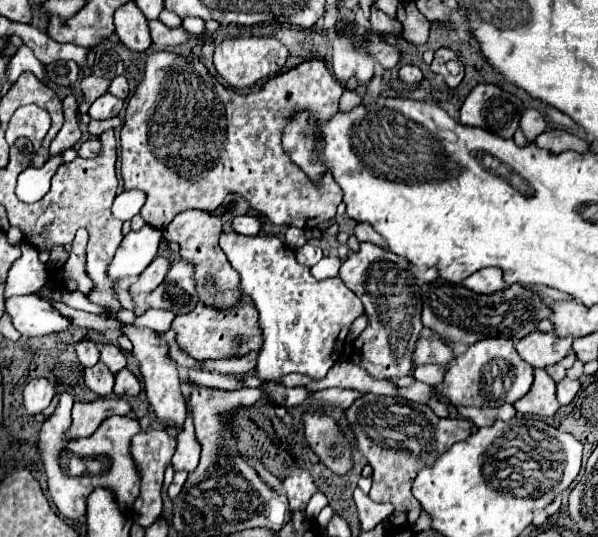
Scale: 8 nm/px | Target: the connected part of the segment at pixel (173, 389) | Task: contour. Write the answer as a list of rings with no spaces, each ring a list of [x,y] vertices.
[[[122,325],[120,333],[126,335],[132,341],[132,345],[134,345],[132,353],[134,353],[134,357],[140,363],[140,373],[142,373],[142,379],[144,379],[146,397],[148,397],[150,405],[154,407],[156,417],[170,419],[170,421],[182,425],[184,419],[186,419],[186,401],[184,401],[184,395],[180,391],[180,377],[178,377],[176,363],[168,355],[168,343],[156,331],[150,331],[146,327]]]

